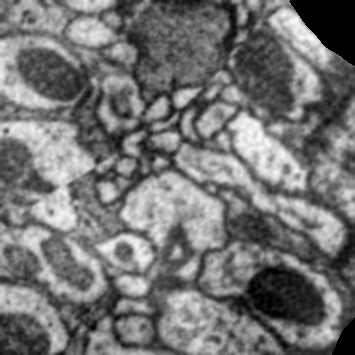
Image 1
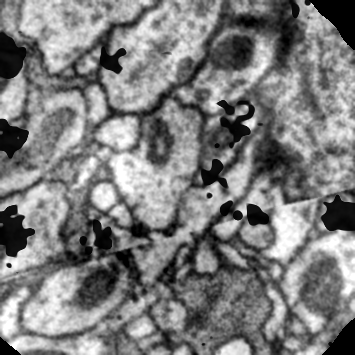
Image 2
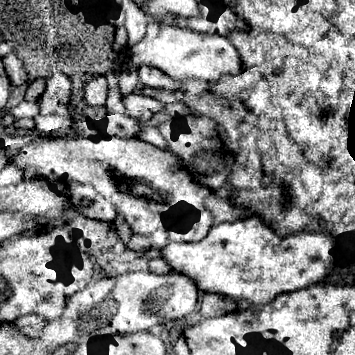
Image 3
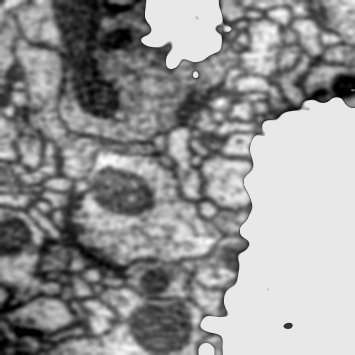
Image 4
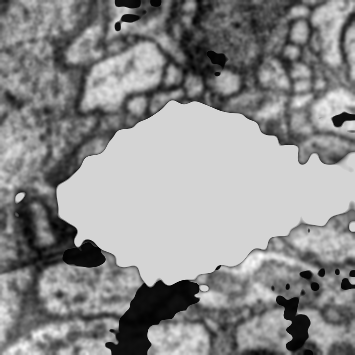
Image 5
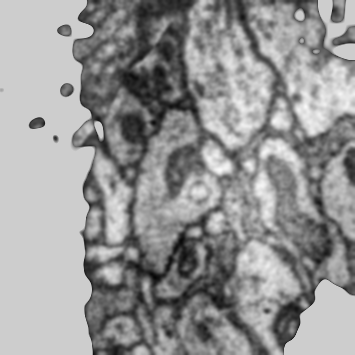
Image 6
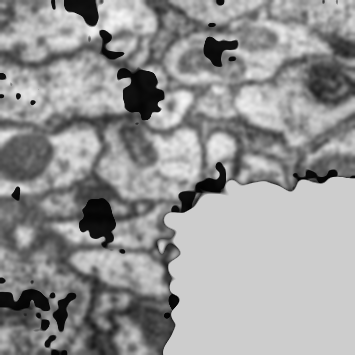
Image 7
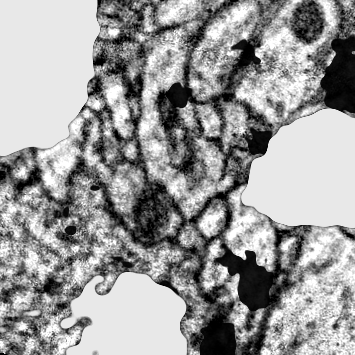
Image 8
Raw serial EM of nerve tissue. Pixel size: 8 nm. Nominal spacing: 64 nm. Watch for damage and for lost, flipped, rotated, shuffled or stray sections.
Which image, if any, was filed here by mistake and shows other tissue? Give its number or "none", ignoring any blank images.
4

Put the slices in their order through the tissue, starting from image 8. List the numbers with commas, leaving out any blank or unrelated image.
8, 3, 5, 6, 2, 7, 1

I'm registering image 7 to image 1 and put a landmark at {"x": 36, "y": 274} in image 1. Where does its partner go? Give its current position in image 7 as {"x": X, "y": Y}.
{"x": 231, "y": 35}

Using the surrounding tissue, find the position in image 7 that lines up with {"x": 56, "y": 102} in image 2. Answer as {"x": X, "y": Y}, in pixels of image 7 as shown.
{"x": 180, "y": 47}

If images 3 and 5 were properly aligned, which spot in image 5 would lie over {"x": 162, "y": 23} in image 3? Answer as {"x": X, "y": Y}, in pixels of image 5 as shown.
{"x": 150, "y": 29}

